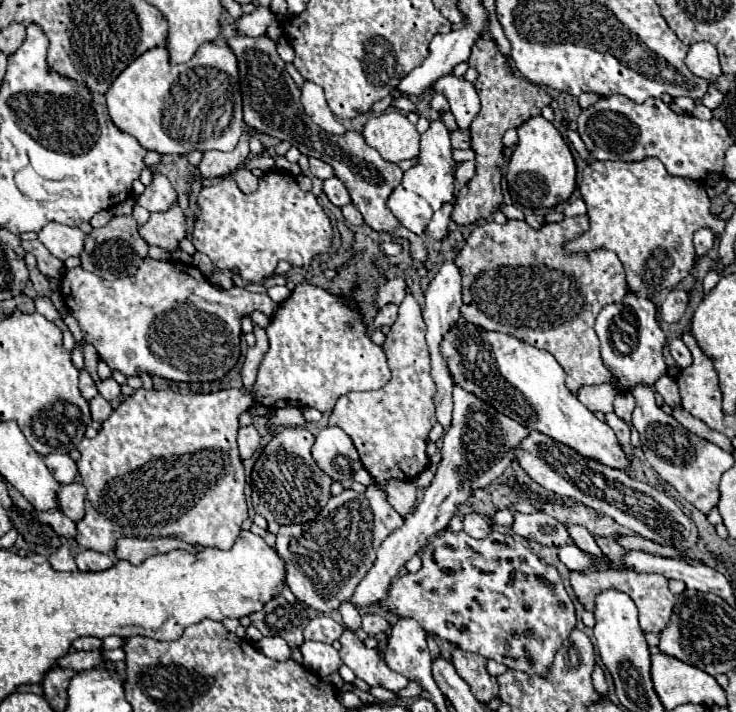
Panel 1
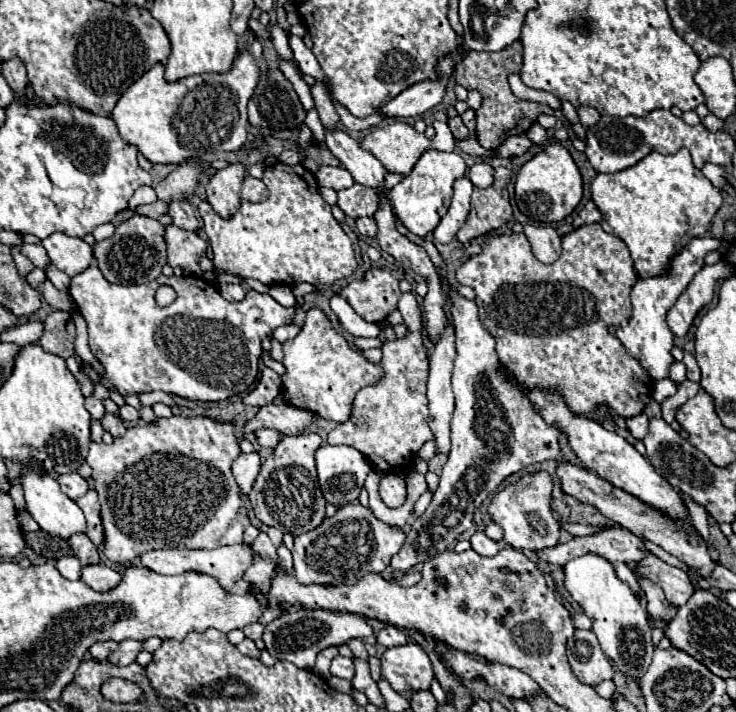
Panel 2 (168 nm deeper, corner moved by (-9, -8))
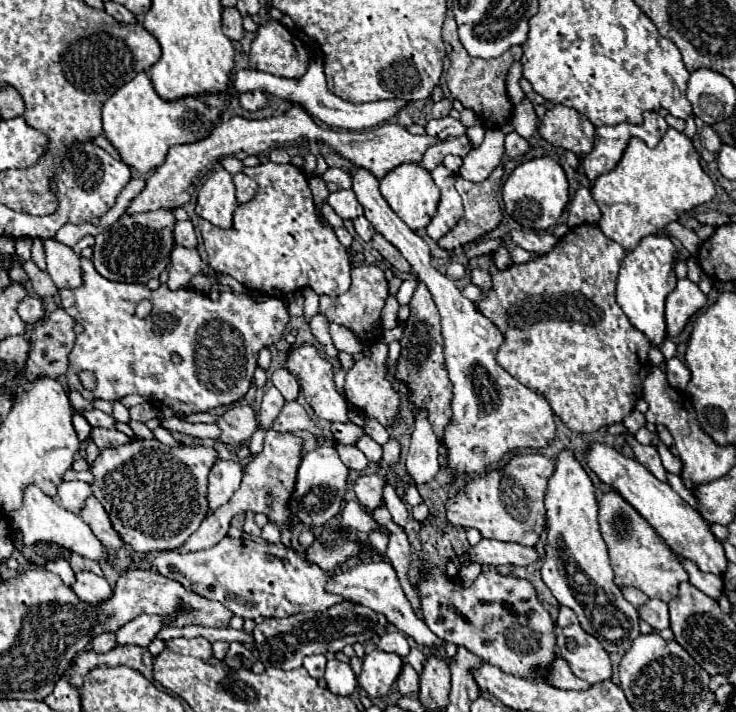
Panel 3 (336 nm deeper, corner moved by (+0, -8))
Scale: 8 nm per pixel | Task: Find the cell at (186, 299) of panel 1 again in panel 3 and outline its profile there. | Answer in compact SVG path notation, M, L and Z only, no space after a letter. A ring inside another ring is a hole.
M81 257L83 269L83 285L77 289L59 291L61 307L73 315L79 325L83 325L83 333L77 335L75 347L69 355L69 369L67 369L67 385L71 391L79 391L85 399L107 399L119 401L129 393L137 393L145 399L153 399L163 403L165 407L173 409L179 417L187 417L191 413L205 413L215 407L233 405L241 401L253 381L253 371L257 367L257 355L263 347L275 345L283 329L289 321L289 313L281 299L265 297L261 303L249 299L247 295L225 291L221 293L219 301L211 301L207 295L179 289L169 291L167 285L161 285L157 291L149 291L145 285L137 283L113 283L101 277L91 259ZM141 299L153 301L153 309L145 319L135 317L135 307ZM171 355L181 355L181 363L171 363ZM81 369L89 369L97 375L97 387L87 391L81 387L77 373Z

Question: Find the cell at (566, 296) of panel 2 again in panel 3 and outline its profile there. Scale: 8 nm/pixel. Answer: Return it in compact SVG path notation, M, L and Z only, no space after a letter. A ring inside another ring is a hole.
M577 225L577 227L573 229L571 235L577 237L579 241L573 241L573 243L565 243L565 241L563 241L563 243L559 243L551 253L543 255L543 257L537 259L537 261L529 261L529 263L523 263L523 265L511 265L511 267L507 267L507 269L497 269L495 263L493 263L491 259L487 259L487 257L473 257L473 259L469 261L469 267L485 267L487 271L493 271L493 289L491 289L491 291L483 291L485 297L483 297L483 301L477 303L477 307L479 307L479 311L481 311L487 319L491 319L491 321L501 329L501 333L503 333L503 337L505 337L505 341L503 341L503 345L501 345L501 349L499 349L499 353L497 353L497 363L499 363L511 377L515 377L519 383L527 385L529 389L535 389L535 391L543 393L545 399L549 401L553 413L559 415L559 419L561 419L571 431L591 433L591 431L597 431L599 427L607 427L607 425L611 425L611 423L623 421L623 419L633 411L637 399L641 397L641 383L643 383L643 379L645 379L645 373L649 373L649 357L647 357L647 351L649 351L649 347L651 347L651 341L649 341L639 329L635 329L635 327L629 323L627 315L621 311L621 307L619 307L617 301L615 301L615 283L617 283L617 275L619 275L619 265L621 265L621 261L623 261L623 257L625 257L625 249L623 249L619 243L607 239L607 237L603 235L603 231L601 231L597 225Z

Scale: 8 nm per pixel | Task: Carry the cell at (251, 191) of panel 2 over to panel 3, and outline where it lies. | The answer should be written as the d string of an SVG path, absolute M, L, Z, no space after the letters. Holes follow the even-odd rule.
M235 173L233 181L237 187L237 201L239 203L247 203L257 195L257 189L259 189L257 183L251 177L247 177L245 173Z

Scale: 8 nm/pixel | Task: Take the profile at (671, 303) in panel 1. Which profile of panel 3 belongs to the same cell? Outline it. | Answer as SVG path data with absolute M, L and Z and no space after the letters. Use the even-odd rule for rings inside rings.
M679 279L675 291L667 295L665 301L665 319L667 319L667 335L675 337L683 331L687 321L701 309L705 307L707 297L701 293L701 289L689 281L689 279Z

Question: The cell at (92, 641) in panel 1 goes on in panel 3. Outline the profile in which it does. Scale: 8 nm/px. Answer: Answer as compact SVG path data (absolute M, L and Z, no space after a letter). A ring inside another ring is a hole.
M101 633L101 635L97 635L95 639L93 639L93 651L97 651L97 653L105 653L105 651L111 651L115 645L117 645L117 641L115 641L115 633Z

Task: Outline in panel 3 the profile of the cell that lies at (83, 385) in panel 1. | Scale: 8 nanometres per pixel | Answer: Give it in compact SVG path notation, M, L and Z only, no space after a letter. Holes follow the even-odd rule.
M93 409L93 411L85 411L83 417L89 421L91 427L105 427L105 429L115 429L115 417L113 415L107 415L99 409Z

